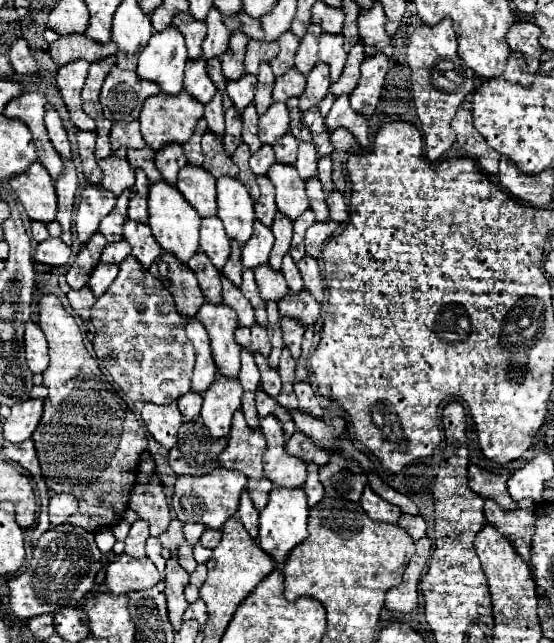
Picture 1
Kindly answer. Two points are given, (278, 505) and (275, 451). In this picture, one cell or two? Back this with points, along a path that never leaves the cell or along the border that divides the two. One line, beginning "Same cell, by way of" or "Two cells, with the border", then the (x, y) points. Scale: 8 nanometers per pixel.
Two cells, with the border (274, 487), (283, 487), (288, 489), (303, 488)

